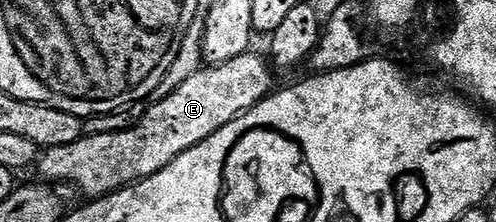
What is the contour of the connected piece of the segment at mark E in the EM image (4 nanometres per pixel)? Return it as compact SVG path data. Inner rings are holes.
M250 51L222 65L198 69L162 102L150 104L141 120L129 128L117 133L90 133L67 146L46 148L40 154L36 172L41 172L46 182L68 183L85 199L108 197L126 185L136 185L163 171L180 153L191 151L191 147L203 143L274 92L274 70L262 57Z

